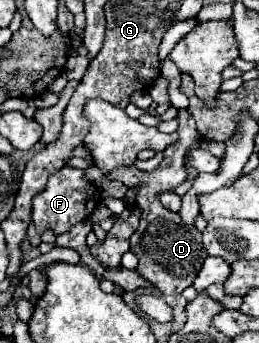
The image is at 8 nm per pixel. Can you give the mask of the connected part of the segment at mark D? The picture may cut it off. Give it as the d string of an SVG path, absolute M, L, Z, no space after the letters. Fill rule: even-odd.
M186 108L178 110L176 120L178 120L178 130L176 130L178 140L164 150L164 160L160 162L156 170L142 172L136 166L122 166L122 170L112 170L112 174L104 174L104 170L98 170L98 166L94 164L84 168L86 180L92 184L102 184L104 180L122 180L126 186L140 188L136 204L142 210L142 218L140 218L140 226L130 238L130 250L138 256L136 272L144 280L148 280L152 286L156 286L162 294L180 294L184 288L188 288L204 262L202 234L194 226L184 224L180 214L166 210L158 200L160 192L172 190L176 184L180 184L186 178L184 154L188 152L188 148L192 148L200 140L194 116Z

